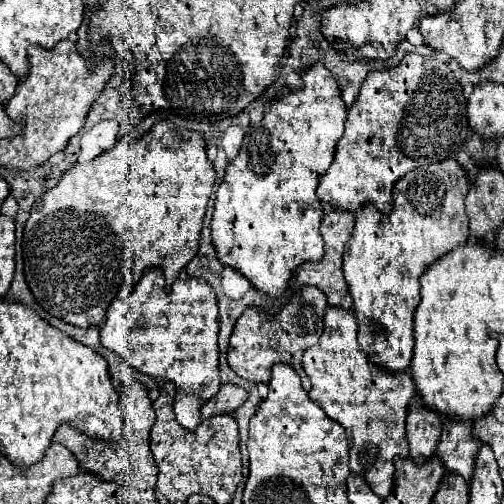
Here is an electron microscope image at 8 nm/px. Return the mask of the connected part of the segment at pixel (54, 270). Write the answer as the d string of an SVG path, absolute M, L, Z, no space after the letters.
M157 121L155 127L151 129L149 135L145 135L143 139L135 141L135 143L127 143L125 139L117 139L115 147L99 157L95 157L93 161L89 161L87 165L73 165L63 177L61 183L53 189L47 191L33 207L31 207L31 215L25 223L25 235L23 235L23 261L25 261L25 281L31 289L31 293L35 295L37 303L53 317L63 319L69 325L75 327L93 327L105 319L107 307L111 305L111 301L115 299L115 293L121 289L121 283L125 279L141 279L141 275L151 269L151 267L161 267L163 275L165 275L165 285L167 289L171 289L173 281L179 277L179 273L185 269L185 265L197 255L199 251L199 235L201 235L201 227L203 227L203 217L207 211L207 203L213 191L213 183L215 183L215 169L211 165L211 161L207 159L205 153L205 141L199 133L193 131L185 131L185 129L177 129L171 121Z

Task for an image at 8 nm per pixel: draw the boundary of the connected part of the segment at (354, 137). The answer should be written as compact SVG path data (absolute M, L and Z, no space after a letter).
M407 53L397 67L375 71L361 85L359 99L347 111L345 133L337 143L329 173L317 187L317 197L323 207L331 205L335 211L359 213L367 203L371 203L379 213L389 215L393 209L393 185L415 167L457 157L469 133L471 131L465 119L463 87L453 79L449 65L439 63L433 57Z

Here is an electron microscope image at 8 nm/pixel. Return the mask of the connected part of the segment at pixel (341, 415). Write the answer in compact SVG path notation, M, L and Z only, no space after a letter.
M329 307L325 317L325 331L317 345L303 355L303 369L311 379L313 389L309 399L317 403L327 417L337 421L347 431L349 467L351 473L361 475L375 495L385 499L393 489L393 459L407 457L409 445L405 439L405 419L409 401L415 395L413 379L407 373L389 373L373 363L363 353L357 341L357 319L353 311L339 311Z

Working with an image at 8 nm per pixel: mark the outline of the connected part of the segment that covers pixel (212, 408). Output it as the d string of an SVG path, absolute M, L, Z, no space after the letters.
M227 383L213 399L209 399L209 403L201 407L201 417L211 419L215 415L233 415L245 401L247 401L247 393L241 387Z

